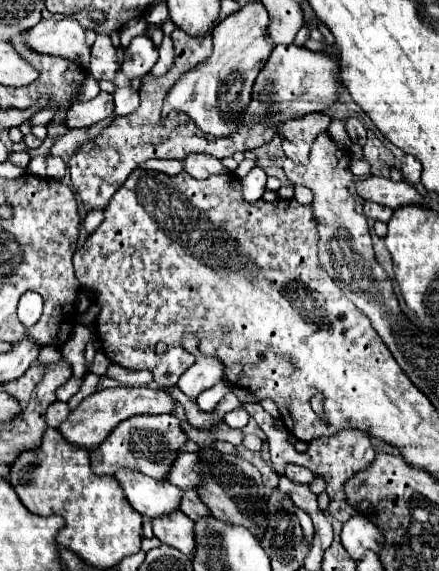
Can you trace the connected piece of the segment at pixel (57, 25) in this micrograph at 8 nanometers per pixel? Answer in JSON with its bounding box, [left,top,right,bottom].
[26,17,92,65]

